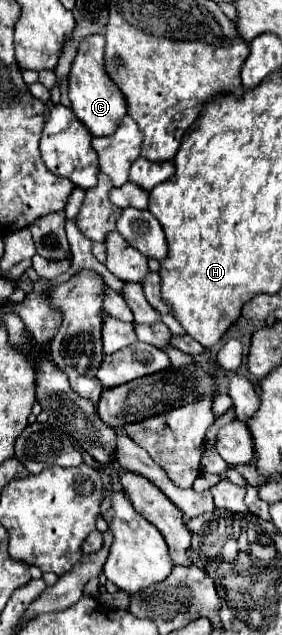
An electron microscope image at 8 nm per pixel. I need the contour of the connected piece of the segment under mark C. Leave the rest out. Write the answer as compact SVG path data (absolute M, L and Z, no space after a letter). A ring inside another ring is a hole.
M92 34L88 38L82 38L68 76L68 96L76 118L84 122L84 126L90 130L92 136L112 134L118 122L126 116L126 100L118 90L118 86L110 82L104 70L104 36L102 34Z

